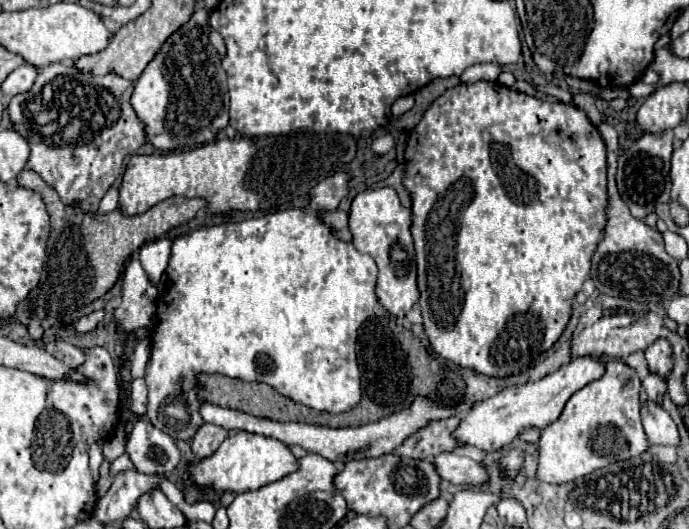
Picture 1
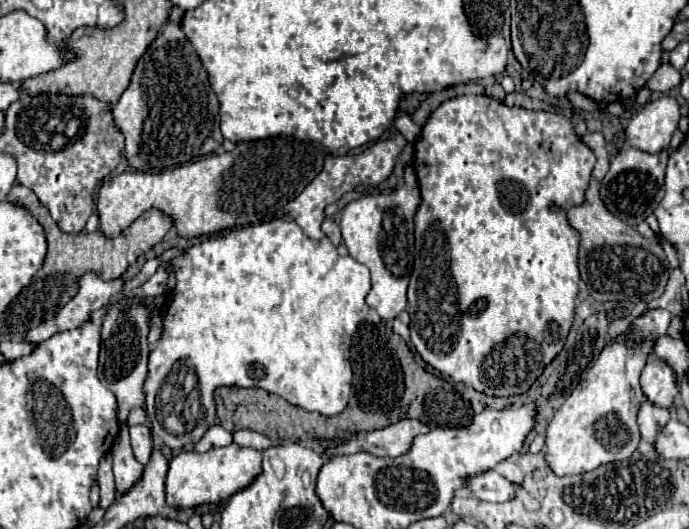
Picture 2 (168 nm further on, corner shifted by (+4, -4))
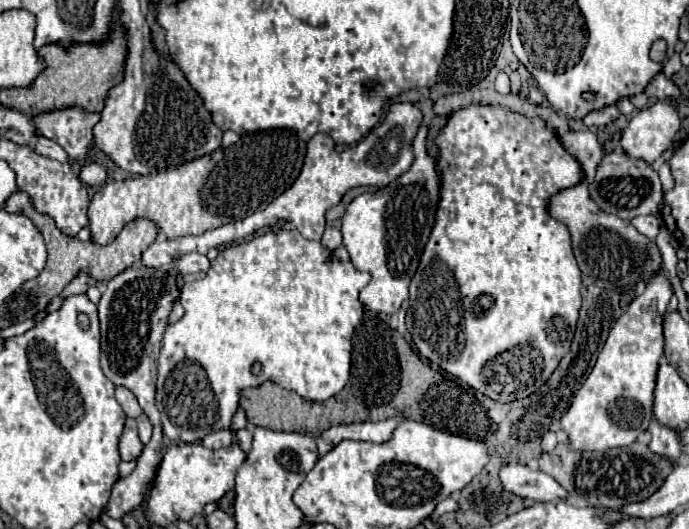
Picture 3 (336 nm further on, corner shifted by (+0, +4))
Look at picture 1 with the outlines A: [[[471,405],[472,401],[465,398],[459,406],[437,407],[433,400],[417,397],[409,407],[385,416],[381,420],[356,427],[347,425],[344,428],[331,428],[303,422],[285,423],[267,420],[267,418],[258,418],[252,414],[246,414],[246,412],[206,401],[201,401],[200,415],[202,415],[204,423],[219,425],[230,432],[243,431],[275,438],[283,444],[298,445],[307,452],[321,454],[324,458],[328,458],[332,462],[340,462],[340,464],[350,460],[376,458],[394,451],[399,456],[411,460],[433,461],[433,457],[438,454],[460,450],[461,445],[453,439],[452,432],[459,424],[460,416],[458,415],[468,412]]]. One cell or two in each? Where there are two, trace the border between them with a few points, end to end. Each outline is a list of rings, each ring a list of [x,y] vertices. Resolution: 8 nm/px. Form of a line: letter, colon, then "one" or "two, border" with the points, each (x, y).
A: two, border (457, 415), (449, 415), (441, 419), (430, 419), (422, 427), (409, 435), (395, 450)

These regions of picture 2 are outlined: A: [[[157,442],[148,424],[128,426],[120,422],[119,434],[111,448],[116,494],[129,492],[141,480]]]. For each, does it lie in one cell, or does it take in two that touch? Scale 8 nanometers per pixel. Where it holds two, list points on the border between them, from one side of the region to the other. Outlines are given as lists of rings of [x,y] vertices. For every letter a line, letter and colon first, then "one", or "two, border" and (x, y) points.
A: two, border (129, 426), (128, 436), (131, 452), (144, 465)

